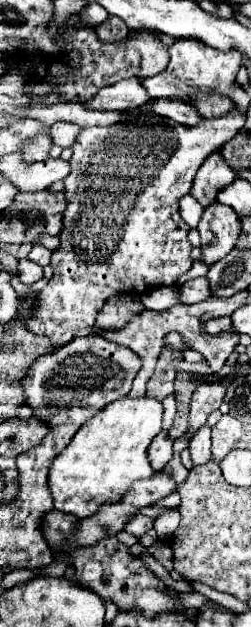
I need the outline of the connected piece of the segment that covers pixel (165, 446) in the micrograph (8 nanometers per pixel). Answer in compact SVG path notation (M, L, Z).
M159 432L153 438L151 446L147 448L147 456L155 472L161 472L169 464L169 460L173 458L173 440L167 436L167 432Z

